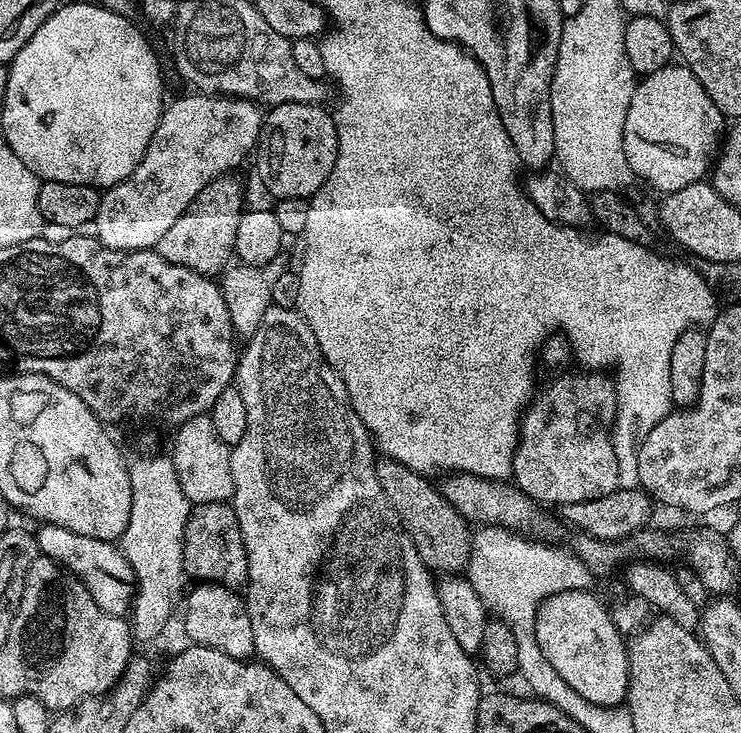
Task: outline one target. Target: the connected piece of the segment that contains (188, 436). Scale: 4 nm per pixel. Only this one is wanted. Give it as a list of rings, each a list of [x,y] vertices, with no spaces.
[[[211,415],[190,418],[190,422],[175,429],[170,459],[178,474],[178,484],[186,494],[189,505],[231,501],[234,494],[232,448],[214,430]]]

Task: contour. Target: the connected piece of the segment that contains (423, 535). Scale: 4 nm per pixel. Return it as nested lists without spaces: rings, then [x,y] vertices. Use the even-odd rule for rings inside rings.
[[[385,459],[378,468],[378,482],[382,486],[382,494],[386,502],[394,510],[398,522],[404,528],[404,532],[412,539],[413,546],[418,550],[418,554],[423,558],[424,565],[436,574],[460,574],[468,567],[470,550],[472,549],[473,533],[470,529],[469,521],[458,514],[454,506],[445,500],[443,491],[438,490],[431,484],[427,475],[411,472],[409,468],[404,468],[396,460]]]

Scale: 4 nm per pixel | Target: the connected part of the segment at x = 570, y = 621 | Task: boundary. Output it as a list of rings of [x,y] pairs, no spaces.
[[[570,590],[540,601],[536,612],[536,637],[546,662],[558,670],[560,680],[566,682],[566,686],[574,686],[586,702],[594,702],[603,708],[615,708],[628,699],[628,644],[615,628],[605,602],[603,604],[594,593],[592,590]]]

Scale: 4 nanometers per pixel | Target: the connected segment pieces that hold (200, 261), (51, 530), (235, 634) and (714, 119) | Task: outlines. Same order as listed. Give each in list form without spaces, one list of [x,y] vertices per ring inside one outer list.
[[[225,174],[214,178],[214,182],[210,182],[206,190],[202,190],[202,194],[198,194],[194,202],[190,202],[178,222],[174,222],[174,226],[170,226],[166,234],[162,234],[155,251],[166,258],[166,262],[174,262],[178,266],[186,266],[198,274],[211,277],[223,273],[229,267],[236,250],[234,238],[238,234],[240,215],[246,210],[244,188],[234,177],[235,175]]]
[[[41,523],[37,528],[40,529],[35,529],[34,535],[36,544],[40,548],[40,555],[50,557],[51,560],[57,561],[60,567],[68,569],[73,576],[77,576],[86,586],[86,590],[90,590],[90,598],[94,598],[94,602],[98,602],[98,606],[102,610],[115,616],[124,616],[131,609],[134,595],[132,567],[124,556],[123,547],[117,546],[110,540],[86,538],[82,534],[74,534],[74,530],[66,530],[62,526],[54,526],[53,524]]]
[[[200,582],[195,587],[192,593],[187,593],[188,605],[184,608],[184,628],[188,631],[189,641],[214,650],[222,650],[240,660],[249,659],[255,653],[256,647],[245,597],[237,589],[221,584]]]
[[[673,62],[667,68],[651,72],[637,83],[630,98],[630,110],[626,110],[624,149],[633,177],[637,181],[645,180],[650,187],[657,188],[660,194],[677,192],[703,181],[717,159],[725,128],[725,116],[720,113],[718,106],[714,106],[710,94],[706,94],[702,82],[698,82],[691,68]]]

